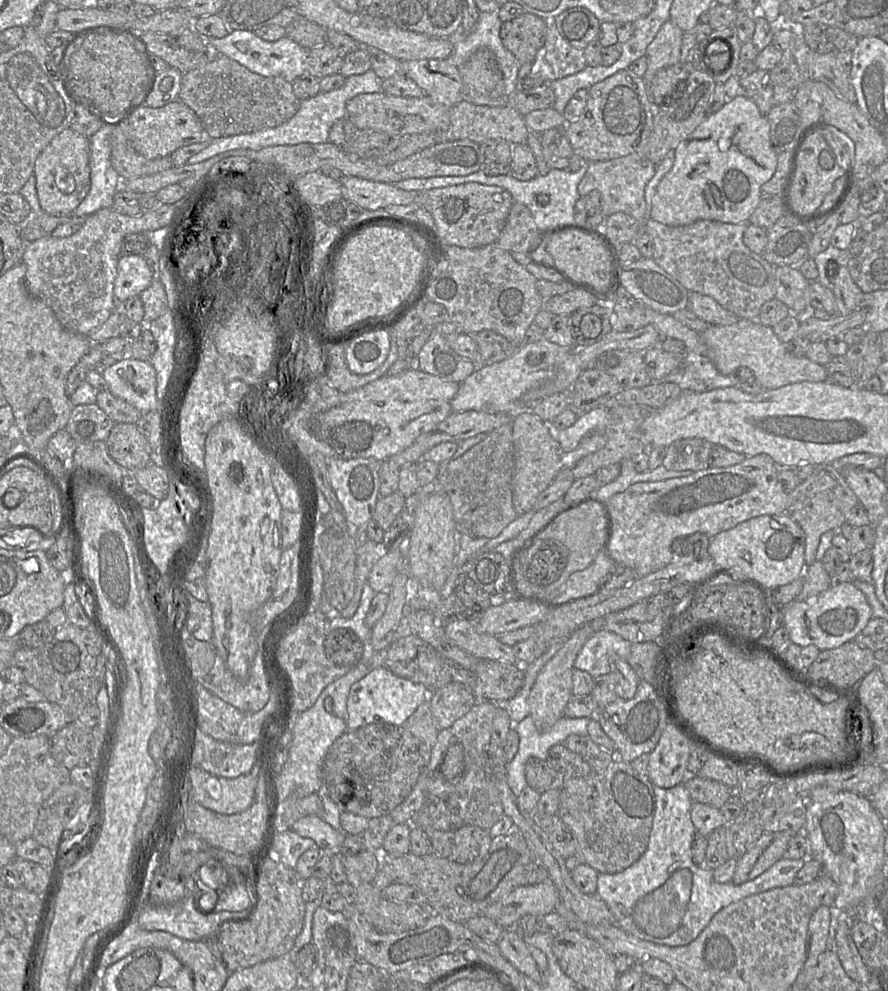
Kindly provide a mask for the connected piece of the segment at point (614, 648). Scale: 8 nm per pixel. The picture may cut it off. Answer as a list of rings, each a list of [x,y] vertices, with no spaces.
[[[610,631],[593,633],[579,651],[574,668],[585,671],[593,678],[611,672],[611,656],[627,661],[631,643]]]

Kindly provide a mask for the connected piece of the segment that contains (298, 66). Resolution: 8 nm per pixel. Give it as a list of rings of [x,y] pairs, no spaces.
[[[230,31],[224,38],[207,38],[213,53],[227,56],[250,71],[265,77],[281,77],[289,83],[306,72],[307,49],[288,37],[277,41],[265,41],[251,31]]]

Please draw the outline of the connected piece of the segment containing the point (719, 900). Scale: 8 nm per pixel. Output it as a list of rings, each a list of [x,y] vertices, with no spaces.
[[[683,784],[663,789],[653,786],[655,811],[649,842],[644,854],[631,866],[615,874],[599,873],[596,895],[608,906],[614,916],[615,925],[629,934],[655,944],[684,946],[695,940],[708,925],[712,917],[721,909],[743,898],[793,885],[796,874],[804,866],[806,859],[788,860],[782,858],[757,878],[742,884],[718,883],[713,878],[713,870],[694,864],[691,844],[696,835],[691,821],[691,800]]]

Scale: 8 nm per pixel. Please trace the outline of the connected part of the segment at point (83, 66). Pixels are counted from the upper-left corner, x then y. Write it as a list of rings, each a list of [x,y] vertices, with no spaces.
[[[105,32],[77,38],[66,50],[60,68],[62,80],[66,82],[79,104],[108,124],[118,124],[131,109],[140,105],[155,80],[142,44],[128,34]]]

